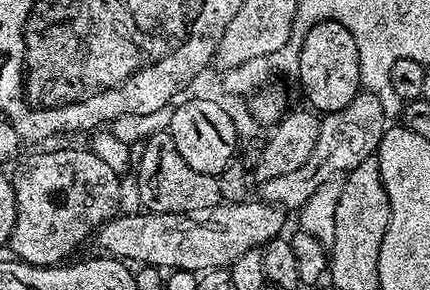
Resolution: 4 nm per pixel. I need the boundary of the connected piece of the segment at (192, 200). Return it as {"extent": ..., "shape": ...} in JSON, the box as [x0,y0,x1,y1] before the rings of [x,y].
{"extent":[136,129,222,214],"shape":[[[168,129],[157,130],[145,142],[141,150],[141,159],[136,159],[137,194],[146,211],[150,214],[190,214],[199,208],[211,208],[222,201],[216,177],[203,172],[195,172],[183,156],[179,156],[179,148],[175,148],[175,140]]]}

